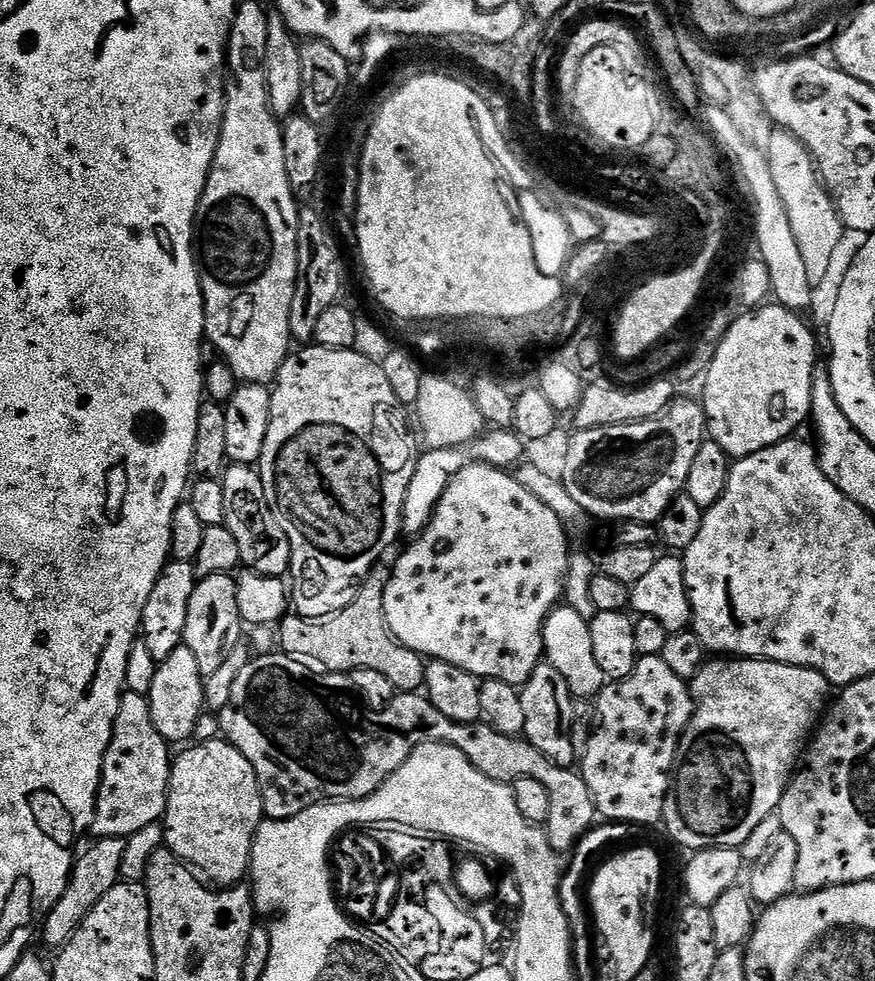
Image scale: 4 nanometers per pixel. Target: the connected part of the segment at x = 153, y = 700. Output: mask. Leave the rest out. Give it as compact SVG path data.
M181 646L174 649L170 657L158 664L147 698L150 718L154 726L158 726L158 734L162 734L169 745L183 745L193 739L191 736L200 724L200 712L205 711L204 687L205 677L198 670L198 658L194 658L188 648Z

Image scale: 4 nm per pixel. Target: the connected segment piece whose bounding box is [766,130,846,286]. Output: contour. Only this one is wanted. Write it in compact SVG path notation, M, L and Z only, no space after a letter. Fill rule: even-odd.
M783 130L773 131L766 145L766 155L770 174L774 176L774 186L778 188L778 198L782 198L786 218L790 220L790 230L794 230L794 242L802 252L806 275L812 285L820 286L832 268L832 259L840 248L840 239L846 236L844 224L820 179L812 155L797 136L791 136Z

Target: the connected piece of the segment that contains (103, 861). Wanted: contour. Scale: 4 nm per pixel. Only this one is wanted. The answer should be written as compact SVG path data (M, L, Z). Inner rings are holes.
M105 836L97 839L84 853L75 857L72 866L72 877L68 880L62 898L58 898L55 906L47 909L44 920L44 940L53 950L59 950L70 942L70 938L82 926L82 922L110 894L116 884L121 883L122 856L126 854L127 839L118 836Z

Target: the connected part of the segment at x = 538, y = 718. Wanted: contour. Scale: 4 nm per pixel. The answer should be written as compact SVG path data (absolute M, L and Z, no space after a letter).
M541 662L520 688L520 697L522 711L526 714L523 739L532 744L538 754L550 758L550 762L563 768L572 768L578 760L578 749L572 737L576 704L570 686L566 686L566 678L562 678L562 674L558 674L552 664Z

